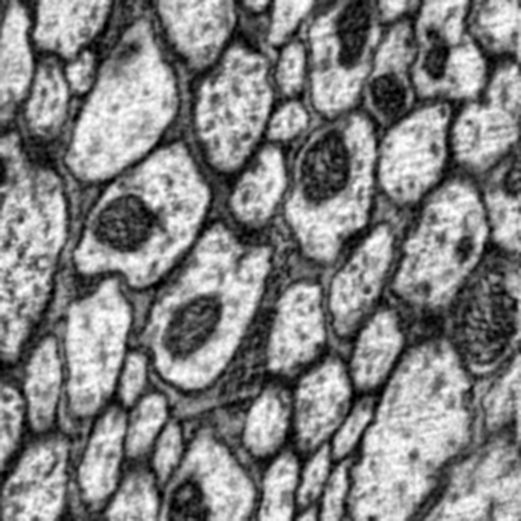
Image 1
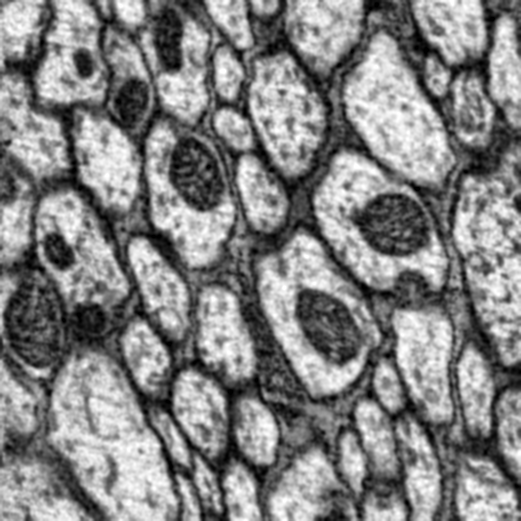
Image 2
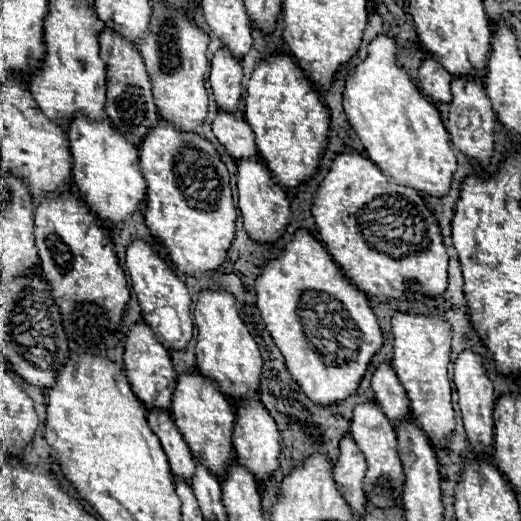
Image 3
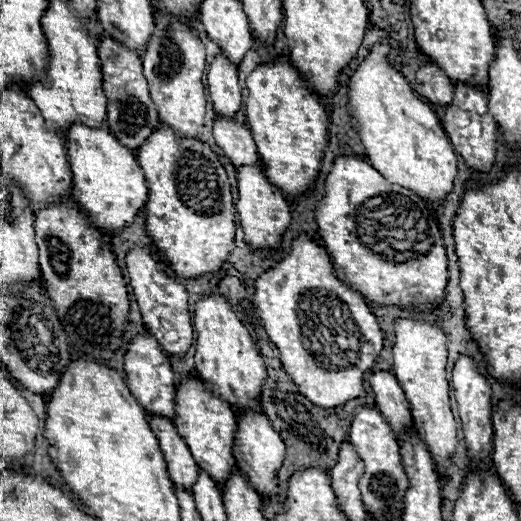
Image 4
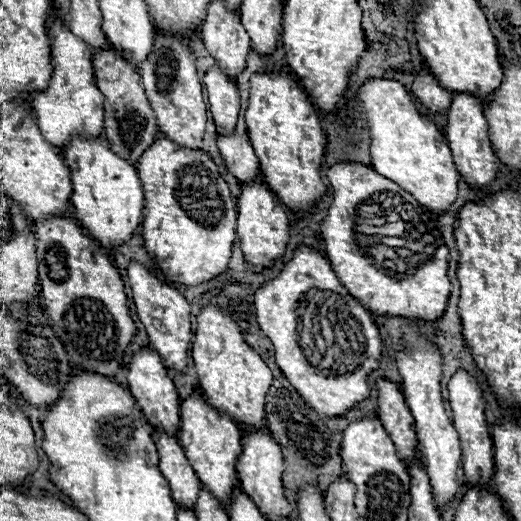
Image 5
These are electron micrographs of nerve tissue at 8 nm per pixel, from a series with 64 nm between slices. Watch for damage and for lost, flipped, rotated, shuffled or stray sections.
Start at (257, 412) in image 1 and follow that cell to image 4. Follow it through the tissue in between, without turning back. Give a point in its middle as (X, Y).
(259, 450)

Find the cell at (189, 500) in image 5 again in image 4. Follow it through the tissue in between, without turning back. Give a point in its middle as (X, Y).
(182, 469)

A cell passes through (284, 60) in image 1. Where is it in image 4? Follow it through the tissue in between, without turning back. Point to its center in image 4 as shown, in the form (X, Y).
(223, 84)

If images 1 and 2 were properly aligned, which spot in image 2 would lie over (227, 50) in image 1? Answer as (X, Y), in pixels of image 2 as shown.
(293, 50)

